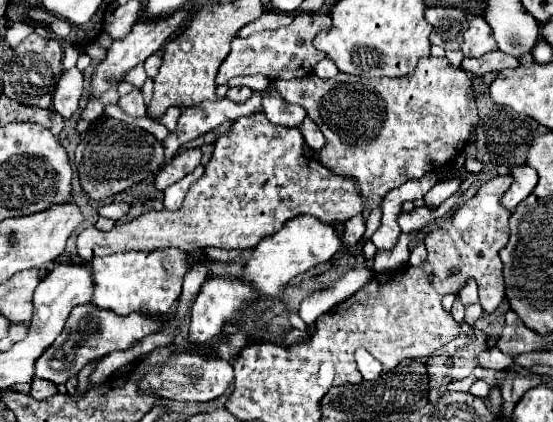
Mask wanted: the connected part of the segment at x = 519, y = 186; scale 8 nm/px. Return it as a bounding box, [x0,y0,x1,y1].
[501,165,537,211]

